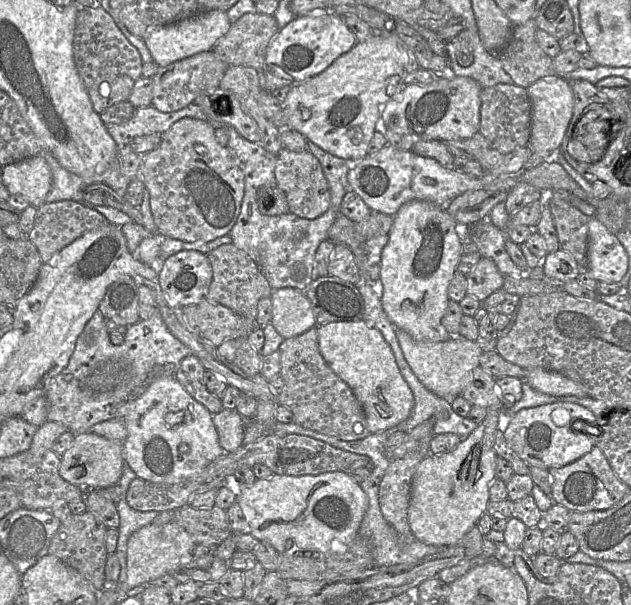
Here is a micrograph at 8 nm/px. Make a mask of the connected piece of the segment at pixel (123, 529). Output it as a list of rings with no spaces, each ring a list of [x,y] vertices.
[[[126,497],[121,498],[116,503],[116,508],[119,513],[120,523],[117,528],[119,537],[115,554],[120,564],[118,583],[123,583],[127,579],[127,542],[129,537],[140,528],[151,524],[159,512],[134,510],[128,505]]]

